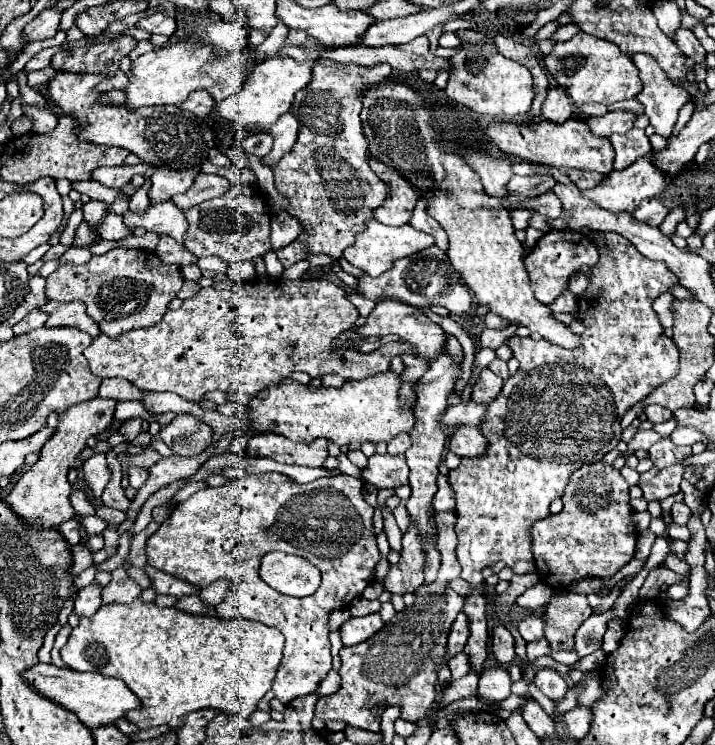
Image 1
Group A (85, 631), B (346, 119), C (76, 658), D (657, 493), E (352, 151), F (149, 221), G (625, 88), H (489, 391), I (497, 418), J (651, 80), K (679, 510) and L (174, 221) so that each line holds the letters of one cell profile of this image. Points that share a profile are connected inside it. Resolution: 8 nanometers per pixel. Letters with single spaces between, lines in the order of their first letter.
A C
B E
D
F L
G
H
I
J
K

